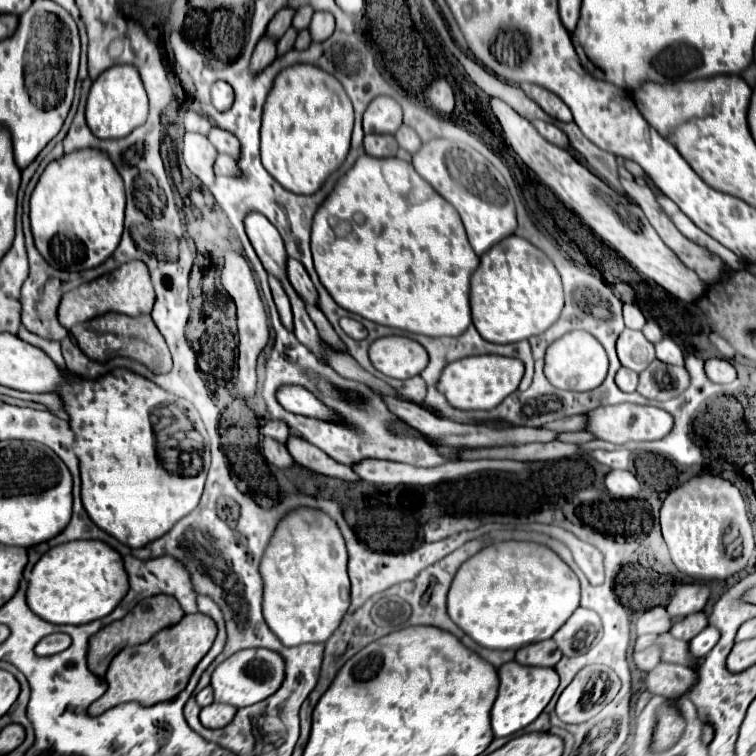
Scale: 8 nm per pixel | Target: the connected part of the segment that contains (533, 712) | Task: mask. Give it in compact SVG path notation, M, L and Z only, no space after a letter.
M515 660L505 662L499 668L499 678L501 678L499 696L497 696L493 710L491 710L491 726L493 726L493 734L497 738L515 734L517 730L531 724L543 712L543 708L549 704L551 696L555 694L557 686L559 686L559 678L557 678L557 672L553 668L521 666Z

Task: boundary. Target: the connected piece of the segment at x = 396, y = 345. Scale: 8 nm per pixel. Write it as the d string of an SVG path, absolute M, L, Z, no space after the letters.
M405 336L377 338L369 348L369 358L379 372L397 380L421 374L429 362L427 350Z

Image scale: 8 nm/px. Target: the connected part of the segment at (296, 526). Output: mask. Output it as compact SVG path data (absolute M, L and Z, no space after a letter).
M299 506L287 512L269 540L259 566L263 578L263 616L269 628L285 646L299 646L305 642L327 642L337 630L341 618L349 608L349 576L347 576L347 550L339 526L329 514L317 508Z

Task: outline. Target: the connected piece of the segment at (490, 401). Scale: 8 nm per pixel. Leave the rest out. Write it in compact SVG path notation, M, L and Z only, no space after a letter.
M485 354L485 356L469 356L445 366L439 378L439 392L447 396L447 400L455 408L463 410L491 410L503 402L511 392L517 390L523 378L523 362L517 358Z

